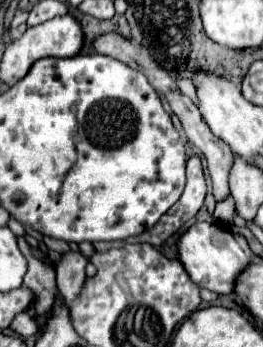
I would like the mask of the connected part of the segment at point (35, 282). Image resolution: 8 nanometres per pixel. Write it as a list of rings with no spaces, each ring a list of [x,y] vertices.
[[[23,236],[18,237],[18,246],[24,256],[29,258],[29,270],[25,274],[23,284],[29,286],[29,290],[35,290],[37,302],[35,302],[35,314],[47,316],[57,300],[57,284],[55,284],[55,270],[53,266],[39,262],[33,258],[31,247]]]

